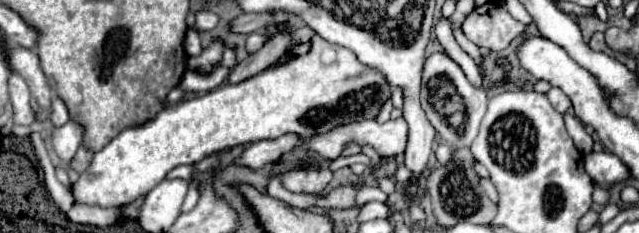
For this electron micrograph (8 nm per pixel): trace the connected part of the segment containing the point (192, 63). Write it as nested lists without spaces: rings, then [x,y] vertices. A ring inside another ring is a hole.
[[[214,41],[208,49],[204,49],[198,57],[188,57],[188,67],[190,69],[196,69],[200,67],[204,73],[208,73],[212,69],[212,65],[216,65],[222,57],[222,51],[224,51],[224,45],[220,41]]]

